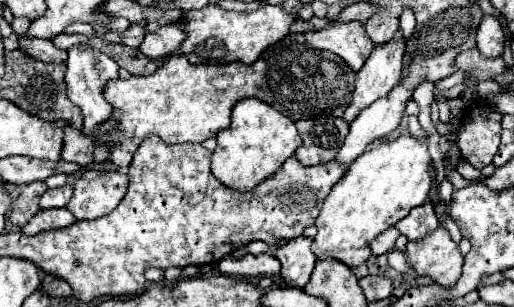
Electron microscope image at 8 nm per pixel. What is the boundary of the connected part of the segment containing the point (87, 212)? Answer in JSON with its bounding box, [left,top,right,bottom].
[67,170,129,220]

